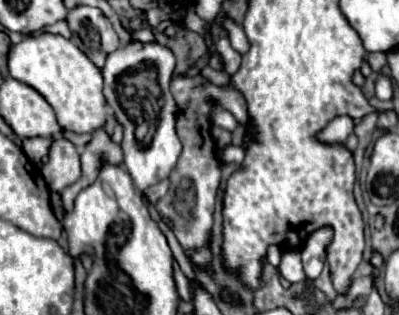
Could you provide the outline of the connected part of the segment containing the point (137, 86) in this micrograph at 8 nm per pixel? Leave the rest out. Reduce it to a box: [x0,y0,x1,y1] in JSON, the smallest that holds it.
[102,40,182,190]

